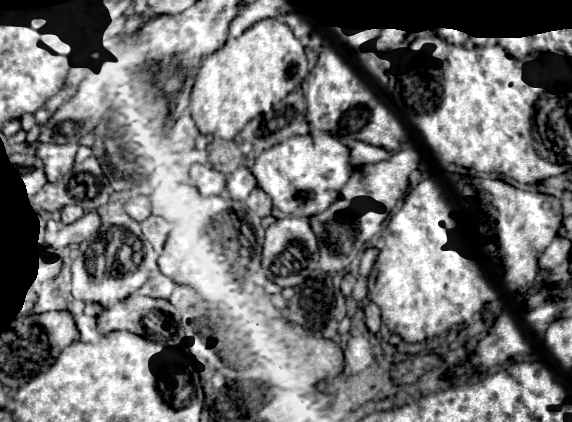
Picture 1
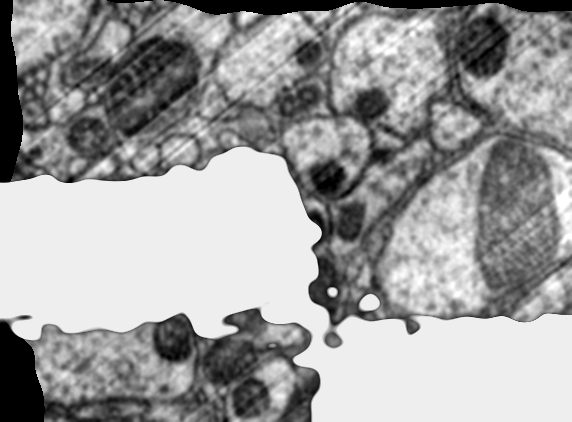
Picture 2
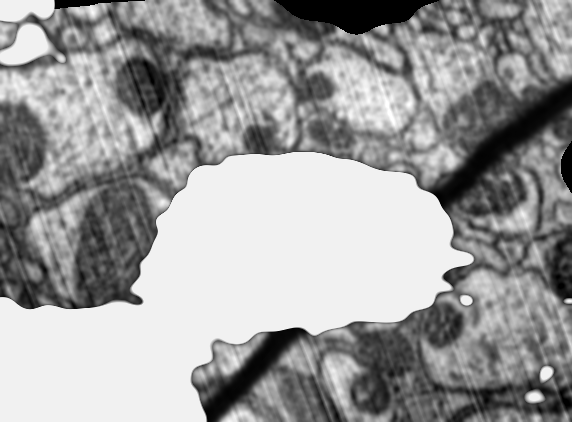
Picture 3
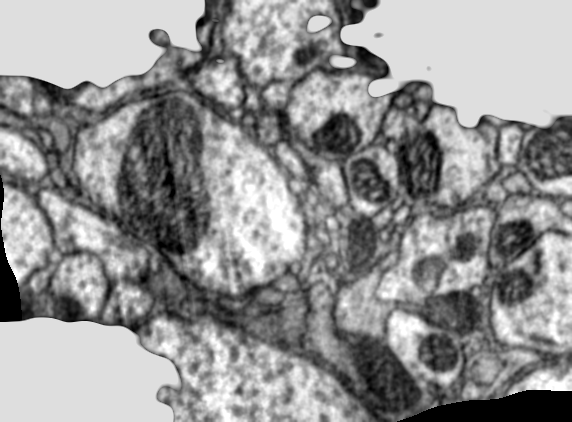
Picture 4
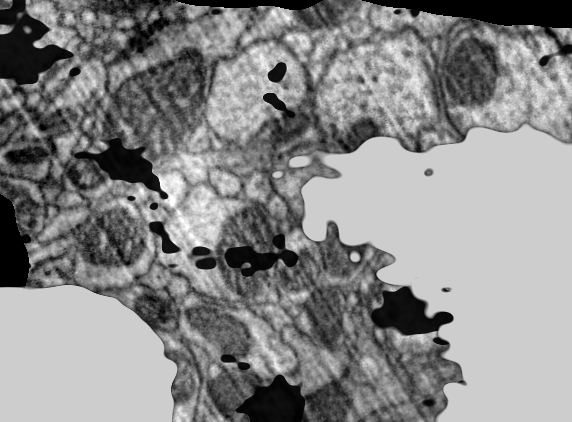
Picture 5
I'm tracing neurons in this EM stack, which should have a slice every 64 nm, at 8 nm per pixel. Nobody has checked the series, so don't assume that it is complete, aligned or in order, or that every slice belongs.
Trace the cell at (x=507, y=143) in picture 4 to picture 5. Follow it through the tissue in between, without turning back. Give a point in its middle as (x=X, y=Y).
(x=154, y=215)

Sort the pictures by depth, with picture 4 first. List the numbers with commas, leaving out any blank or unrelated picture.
4, 3, 2, 1, 5

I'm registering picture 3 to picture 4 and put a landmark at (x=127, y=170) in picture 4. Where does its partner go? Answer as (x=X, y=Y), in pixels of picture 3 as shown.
(x=82, y=254)

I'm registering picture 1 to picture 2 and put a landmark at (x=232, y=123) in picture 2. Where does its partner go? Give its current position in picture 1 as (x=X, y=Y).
(x=203, y=154)

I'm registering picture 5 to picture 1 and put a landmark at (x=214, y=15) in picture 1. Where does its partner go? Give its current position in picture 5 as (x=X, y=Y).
(x=214, y=33)

